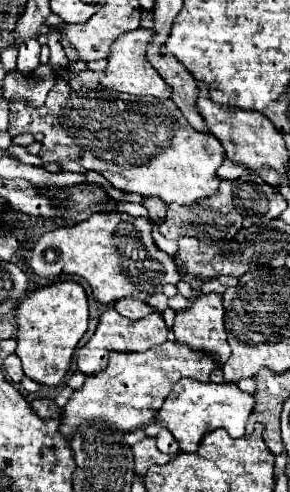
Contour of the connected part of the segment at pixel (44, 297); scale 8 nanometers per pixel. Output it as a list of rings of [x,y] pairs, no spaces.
[[[62,281],[40,287],[24,295],[16,307],[16,355],[22,361],[26,377],[40,385],[56,387],[70,371],[72,353],[88,329],[88,299],[86,291],[76,281]]]

